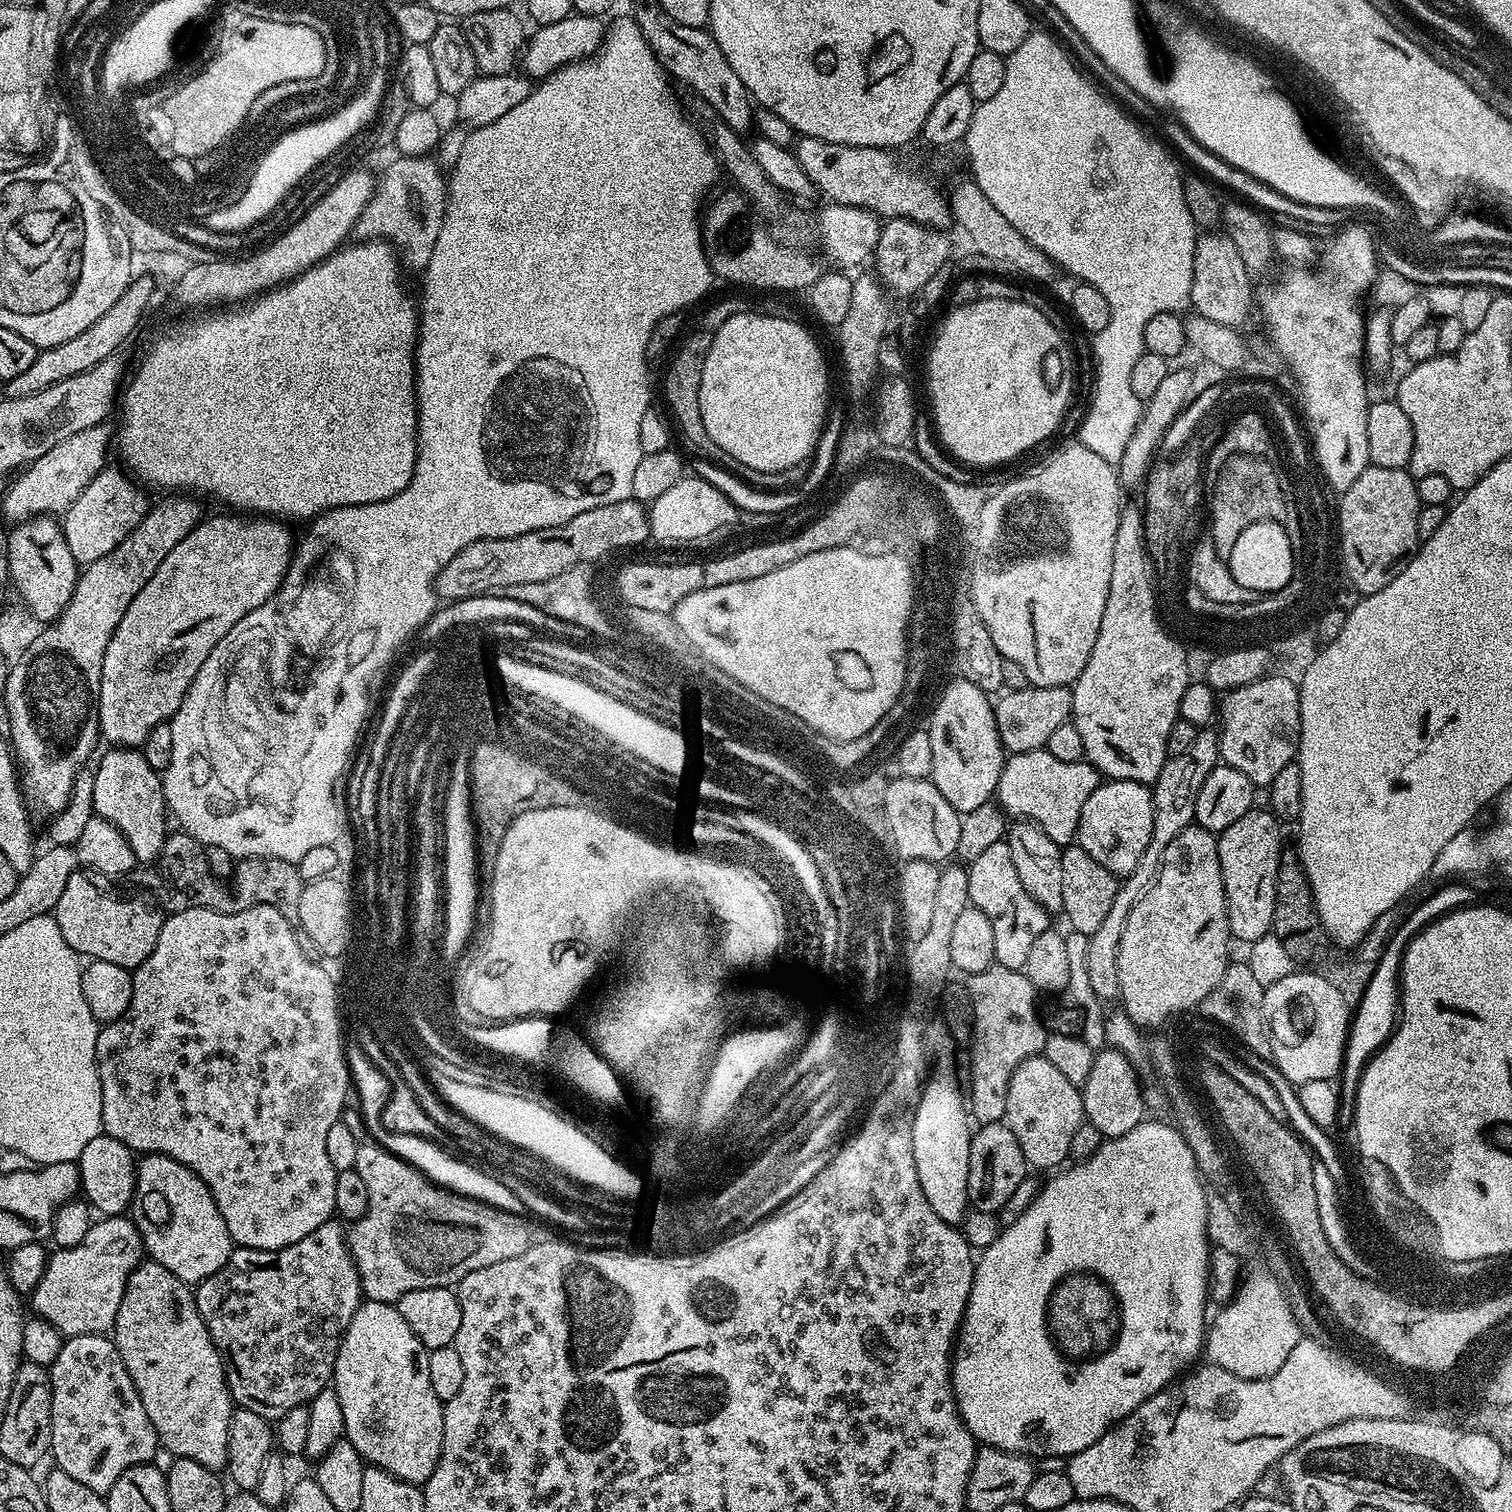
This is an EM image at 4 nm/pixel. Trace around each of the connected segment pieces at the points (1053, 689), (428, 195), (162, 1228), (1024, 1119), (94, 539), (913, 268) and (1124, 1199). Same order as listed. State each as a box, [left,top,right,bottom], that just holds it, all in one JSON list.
[[994,686,1072,754],[354,155,448,270],[130,1154,234,1286],[1004,1054,1085,1170],[62,466,150,566],[874,218,952,297],[950,1118,1210,1458]]

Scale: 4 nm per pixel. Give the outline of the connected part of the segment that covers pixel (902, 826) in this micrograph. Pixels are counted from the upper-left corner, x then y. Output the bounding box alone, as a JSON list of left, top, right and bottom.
[884,775,961,862]

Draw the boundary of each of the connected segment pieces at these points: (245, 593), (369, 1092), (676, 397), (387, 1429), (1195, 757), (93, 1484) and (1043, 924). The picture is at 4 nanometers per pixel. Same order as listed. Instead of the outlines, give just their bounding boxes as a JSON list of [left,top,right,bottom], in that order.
[[98,515,294,748],[346,1043,526,1216],[664,331,807,492],[331,1299,444,1486],[1086,730,1221,1002],[48,1334,156,1494],[967,840,1050,970]]

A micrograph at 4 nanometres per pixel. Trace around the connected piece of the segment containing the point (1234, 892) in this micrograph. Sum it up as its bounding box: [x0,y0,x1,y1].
[1218,807,1281,942]

